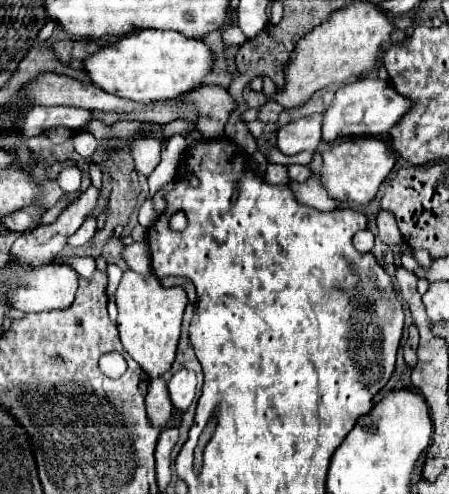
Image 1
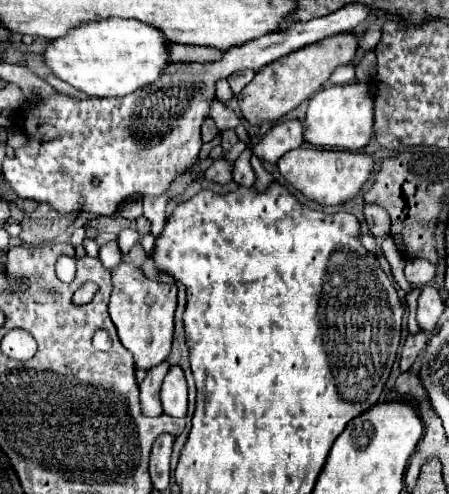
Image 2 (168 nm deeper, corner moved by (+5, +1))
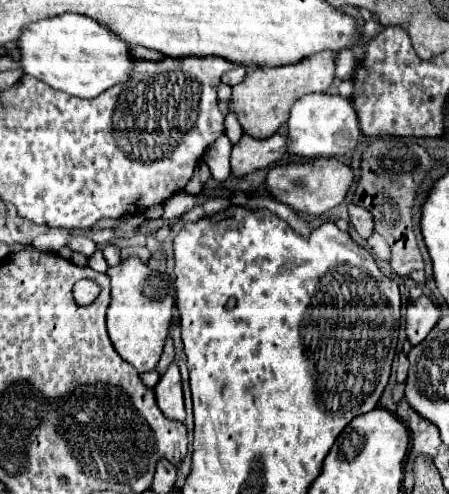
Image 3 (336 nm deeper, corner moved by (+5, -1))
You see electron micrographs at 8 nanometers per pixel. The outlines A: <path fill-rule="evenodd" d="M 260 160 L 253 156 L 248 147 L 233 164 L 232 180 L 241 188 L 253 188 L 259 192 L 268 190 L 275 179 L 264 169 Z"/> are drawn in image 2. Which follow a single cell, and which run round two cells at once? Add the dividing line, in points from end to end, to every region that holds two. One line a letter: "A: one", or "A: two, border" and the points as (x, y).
A: two, border (252, 155), (249, 164), (255, 176), (253, 187)

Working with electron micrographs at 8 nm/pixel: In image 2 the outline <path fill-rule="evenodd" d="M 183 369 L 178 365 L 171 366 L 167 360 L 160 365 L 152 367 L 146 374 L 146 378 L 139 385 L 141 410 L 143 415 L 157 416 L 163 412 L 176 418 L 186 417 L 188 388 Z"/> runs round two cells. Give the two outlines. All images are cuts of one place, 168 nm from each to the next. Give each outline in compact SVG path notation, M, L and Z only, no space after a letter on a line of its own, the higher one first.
M167 360L162 361L160 365L149 369L146 378L139 385L143 415L157 416L163 413L160 392L164 376L168 374L170 367Z
M178 365L170 367L161 386L163 412L176 418L186 417L188 388L183 369Z

